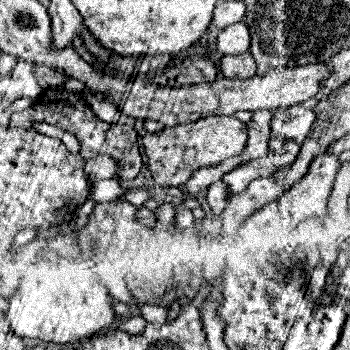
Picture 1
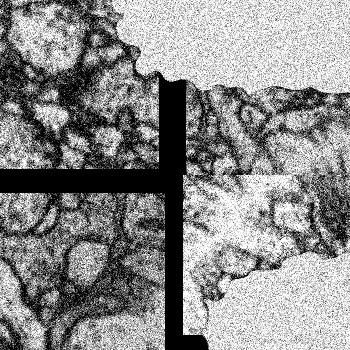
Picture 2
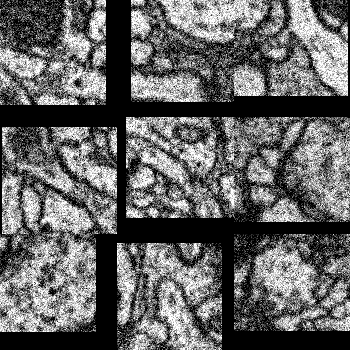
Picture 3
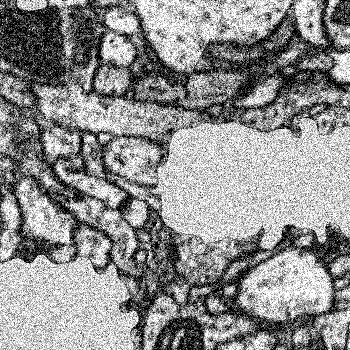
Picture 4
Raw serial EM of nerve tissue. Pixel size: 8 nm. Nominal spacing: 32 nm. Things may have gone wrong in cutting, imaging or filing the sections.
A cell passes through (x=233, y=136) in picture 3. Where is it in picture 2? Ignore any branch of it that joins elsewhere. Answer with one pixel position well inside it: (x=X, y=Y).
(x=39, y=261)

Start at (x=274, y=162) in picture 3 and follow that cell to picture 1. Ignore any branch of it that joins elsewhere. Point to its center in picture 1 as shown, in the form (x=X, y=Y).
(x=102, y=168)

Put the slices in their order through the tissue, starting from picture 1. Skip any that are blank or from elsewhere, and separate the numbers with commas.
1, 4, 2, 3

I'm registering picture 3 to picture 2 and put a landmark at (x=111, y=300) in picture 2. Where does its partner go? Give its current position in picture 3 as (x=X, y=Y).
(x=233, y=52)

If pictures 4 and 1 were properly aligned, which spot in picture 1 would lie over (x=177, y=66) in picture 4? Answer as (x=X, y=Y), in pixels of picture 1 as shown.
(x=175, y=49)

